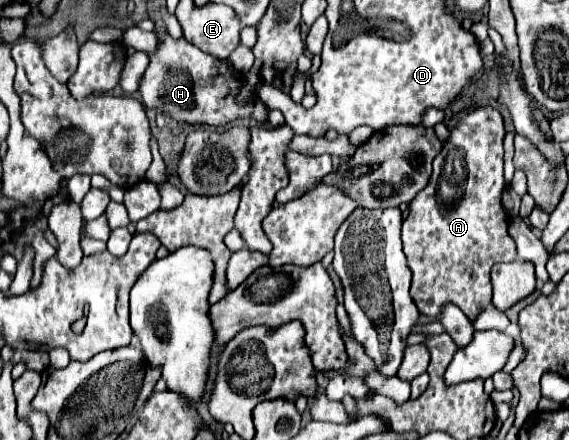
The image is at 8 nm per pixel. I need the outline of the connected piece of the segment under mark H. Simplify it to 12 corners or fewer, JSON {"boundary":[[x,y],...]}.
{"boundary":[[159,35],[141,79],[143,105],[175,121],[265,121],[255,97],[235,103],[219,59]]}

